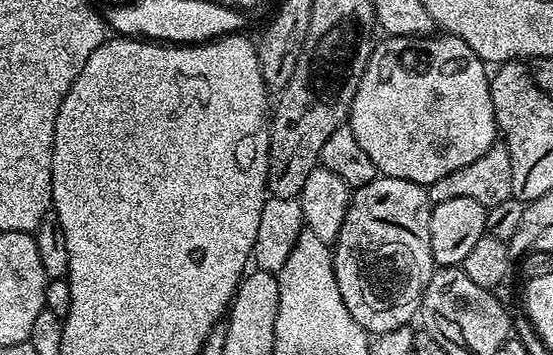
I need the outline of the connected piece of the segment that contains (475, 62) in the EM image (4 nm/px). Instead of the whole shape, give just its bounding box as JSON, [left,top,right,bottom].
[347,33,498,185]

